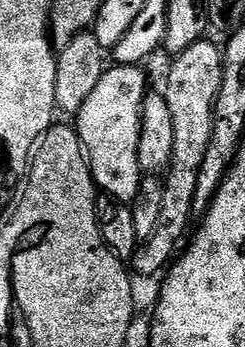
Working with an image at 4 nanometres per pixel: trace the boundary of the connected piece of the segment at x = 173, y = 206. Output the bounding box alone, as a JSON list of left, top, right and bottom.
[132,37,224,276]

